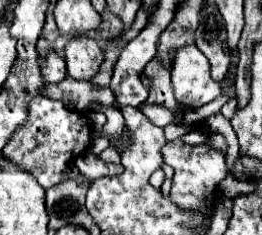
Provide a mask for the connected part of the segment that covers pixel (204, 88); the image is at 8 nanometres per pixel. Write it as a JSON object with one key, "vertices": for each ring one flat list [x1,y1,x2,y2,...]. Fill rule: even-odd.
{"vertices":[[194,45,176,53,172,87,176,99,191,107,201,107,222,93,222,85,210,77,210,63]]}

